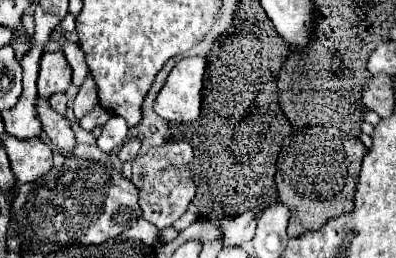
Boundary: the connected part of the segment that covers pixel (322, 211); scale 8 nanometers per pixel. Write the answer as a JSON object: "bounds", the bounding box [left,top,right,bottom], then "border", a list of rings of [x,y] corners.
{"bounds":[276,127,366,237],"border":[[[296,127],[288,147],[282,147],[276,163],[278,201],[290,207],[288,235],[300,237],[306,231],[322,227],[328,219],[352,211],[354,193],[366,147],[360,139],[338,131],[336,127]]]}

